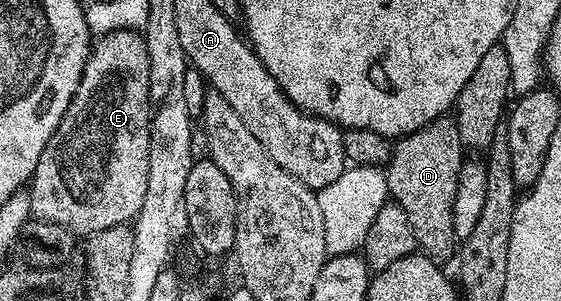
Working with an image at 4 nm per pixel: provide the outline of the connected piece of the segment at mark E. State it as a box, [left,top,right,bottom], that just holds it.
[29,30,151,237]

